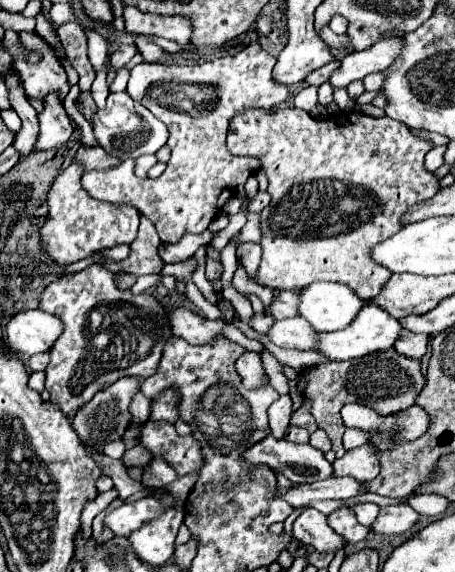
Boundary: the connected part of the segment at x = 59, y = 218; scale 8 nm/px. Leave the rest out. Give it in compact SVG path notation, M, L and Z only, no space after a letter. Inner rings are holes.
M71 164L65 168L51 184L47 194L47 208L49 214L45 224L39 228L41 244L45 256L59 266L67 266L81 258L91 256L97 250L113 248L119 244L131 244L137 236L139 214L133 206L117 206L113 202L97 202L81 188L81 166Z

